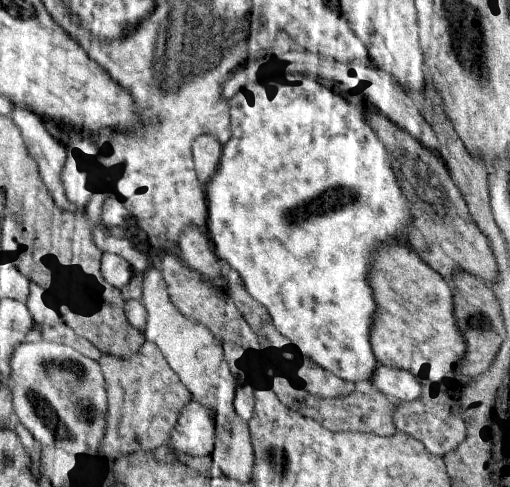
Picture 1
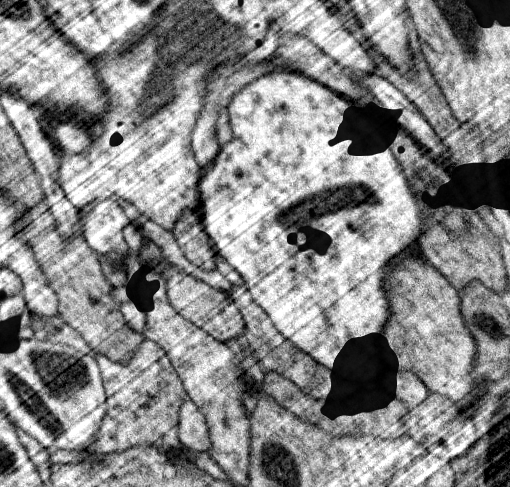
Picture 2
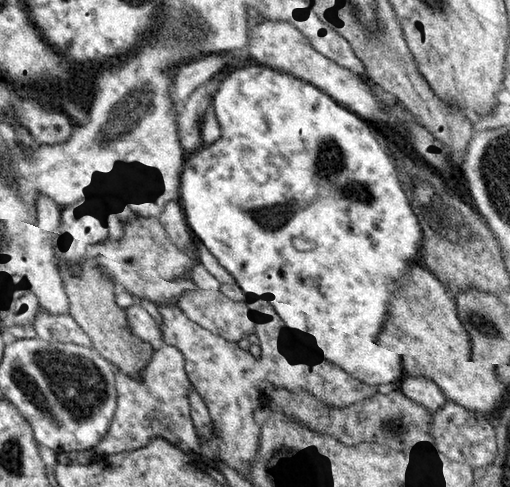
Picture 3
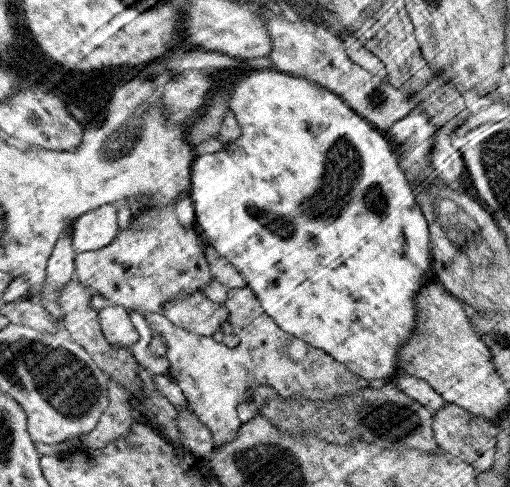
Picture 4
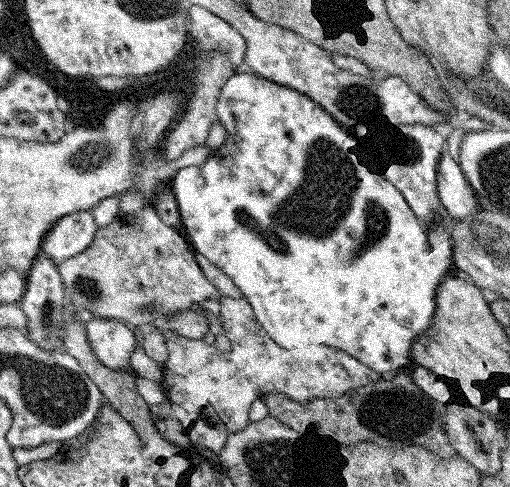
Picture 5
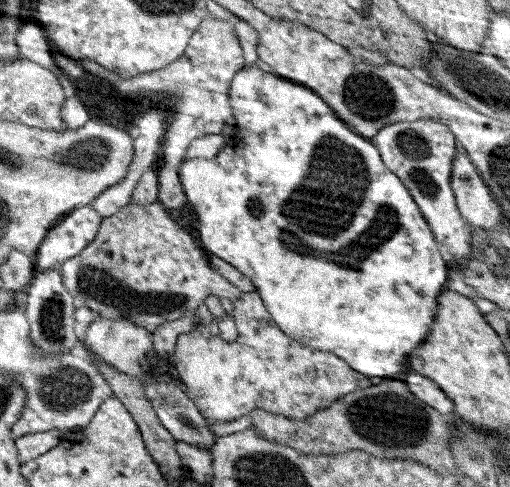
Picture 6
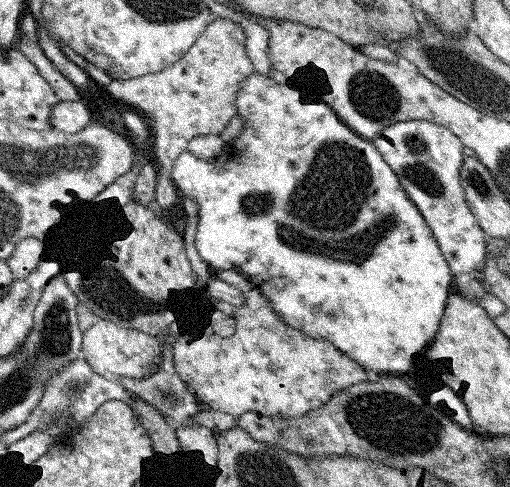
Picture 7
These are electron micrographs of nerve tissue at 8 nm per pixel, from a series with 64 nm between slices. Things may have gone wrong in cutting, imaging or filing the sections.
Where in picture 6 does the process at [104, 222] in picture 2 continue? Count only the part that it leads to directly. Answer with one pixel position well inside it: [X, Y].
[68, 238]

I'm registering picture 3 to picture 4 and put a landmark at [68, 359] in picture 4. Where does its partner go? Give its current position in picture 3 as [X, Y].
[82, 365]

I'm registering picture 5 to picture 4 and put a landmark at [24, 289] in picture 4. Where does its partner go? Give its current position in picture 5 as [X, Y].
[17, 297]

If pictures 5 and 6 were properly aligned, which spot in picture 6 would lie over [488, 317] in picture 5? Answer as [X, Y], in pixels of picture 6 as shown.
[479, 324]

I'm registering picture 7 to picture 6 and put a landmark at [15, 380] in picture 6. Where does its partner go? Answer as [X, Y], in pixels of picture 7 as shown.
[21, 382]

